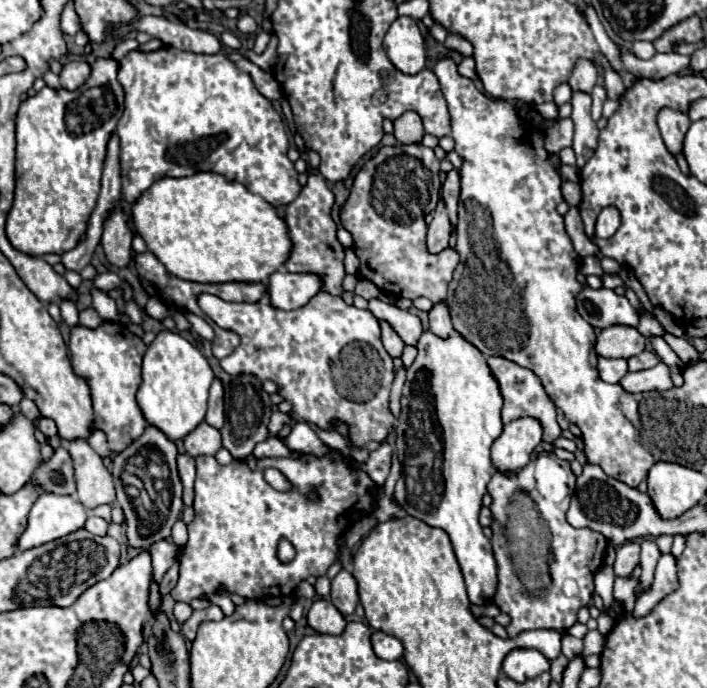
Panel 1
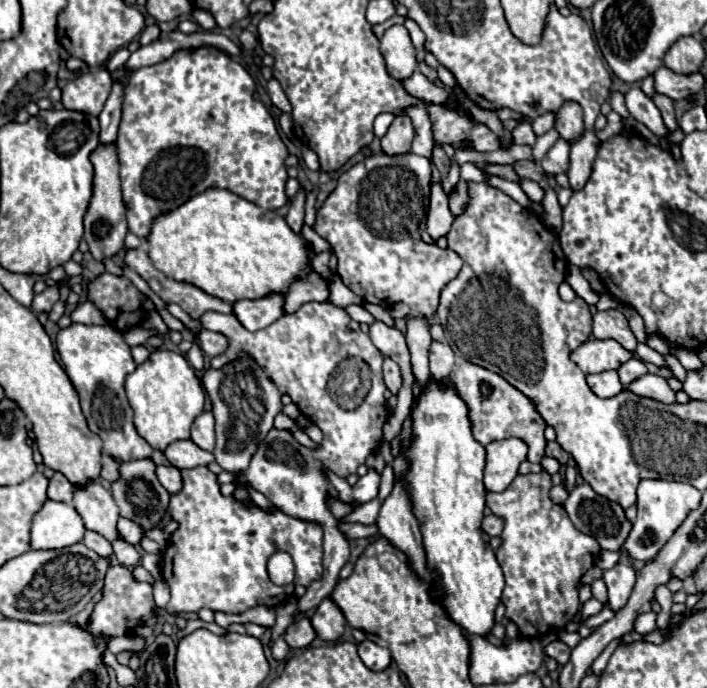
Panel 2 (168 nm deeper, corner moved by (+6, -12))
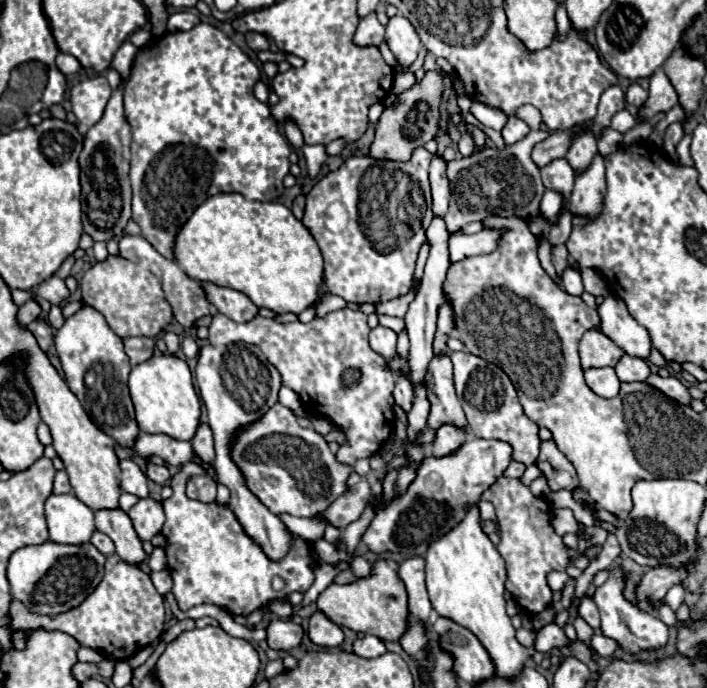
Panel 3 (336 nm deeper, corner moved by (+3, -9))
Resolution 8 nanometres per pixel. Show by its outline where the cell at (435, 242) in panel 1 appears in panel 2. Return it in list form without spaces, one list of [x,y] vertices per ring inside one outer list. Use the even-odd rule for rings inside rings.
[[[441,184],[431,186],[431,200],[429,200],[429,214],[427,214],[427,234],[433,240],[449,234],[455,216],[449,210],[449,198],[443,192]]]

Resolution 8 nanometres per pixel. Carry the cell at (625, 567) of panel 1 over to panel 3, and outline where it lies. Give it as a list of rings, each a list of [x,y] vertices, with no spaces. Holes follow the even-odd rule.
[[[610,569],[610,577],[604,585],[596,587],[592,599],[600,609],[600,619],[602,619],[602,635],[610,637],[618,643],[618,647],[626,653],[640,653],[648,649],[660,649],[666,647],[668,643],[668,627],[652,613],[640,611],[638,607],[630,605],[624,595],[624,569]]]

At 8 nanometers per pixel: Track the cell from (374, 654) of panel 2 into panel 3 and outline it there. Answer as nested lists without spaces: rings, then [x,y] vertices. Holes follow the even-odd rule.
[[[364,635],[364,637],[354,641],[354,653],[360,655],[360,657],[370,659],[370,657],[380,657],[380,653],[386,653],[386,647],[378,637]]]

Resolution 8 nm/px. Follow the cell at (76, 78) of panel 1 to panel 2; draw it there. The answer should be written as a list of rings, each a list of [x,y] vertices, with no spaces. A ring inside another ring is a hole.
[[[101,68],[97,72],[87,72],[65,84],[61,102],[67,110],[93,112],[97,116],[109,98],[111,86],[113,82],[107,68]]]

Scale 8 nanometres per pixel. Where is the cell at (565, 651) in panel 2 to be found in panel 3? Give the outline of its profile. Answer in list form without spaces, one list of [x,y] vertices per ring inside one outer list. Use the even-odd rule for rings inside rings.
[[[548,623],[544,625],[538,633],[536,633],[536,651],[550,651],[554,647],[564,647],[568,645],[570,639],[564,635],[564,629],[558,625],[558,623]]]

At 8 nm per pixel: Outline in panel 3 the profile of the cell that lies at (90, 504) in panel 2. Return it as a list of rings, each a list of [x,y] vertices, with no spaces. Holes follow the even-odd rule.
[[[102,509],[96,511],[96,529],[106,533],[114,545],[116,553],[130,565],[140,565],[146,561],[146,553],[142,549],[142,541],[136,535],[130,517],[122,509]]]

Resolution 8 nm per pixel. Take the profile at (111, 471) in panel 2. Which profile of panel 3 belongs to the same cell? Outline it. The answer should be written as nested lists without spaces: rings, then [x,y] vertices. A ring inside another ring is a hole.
[[[126,459],[126,461],[120,461],[120,485],[126,493],[132,493],[136,497],[148,497],[149,489],[146,487],[146,475],[142,473],[142,469]]]

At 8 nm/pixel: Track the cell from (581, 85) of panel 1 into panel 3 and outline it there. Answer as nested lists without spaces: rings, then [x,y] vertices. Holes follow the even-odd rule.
[[[576,133],[576,137],[572,137],[572,145],[568,149],[566,161],[578,175],[584,169],[588,169],[588,165],[592,163],[596,153],[598,153],[598,149],[596,149],[596,139],[592,137],[592,133]]]

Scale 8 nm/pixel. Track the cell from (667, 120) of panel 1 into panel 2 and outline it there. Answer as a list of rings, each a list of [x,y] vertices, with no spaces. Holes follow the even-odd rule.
[[[635,86],[625,94],[625,106],[627,106],[631,118],[645,124],[657,138],[669,136],[669,128],[665,126],[661,112],[657,110],[657,106],[651,102],[651,98],[641,88]]]

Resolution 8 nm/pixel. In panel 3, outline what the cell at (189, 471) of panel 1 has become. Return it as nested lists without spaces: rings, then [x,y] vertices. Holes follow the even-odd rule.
[[[148,461],[148,467],[146,467],[146,475],[148,475],[148,479],[152,479],[154,483],[160,483],[160,485],[168,483],[168,479],[170,479],[170,473],[168,473],[166,467],[158,467],[150,461]]]

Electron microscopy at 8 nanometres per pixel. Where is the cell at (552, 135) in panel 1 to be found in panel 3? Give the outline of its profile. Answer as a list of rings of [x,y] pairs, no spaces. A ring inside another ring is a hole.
[[[560,159],[560,161],[552,161],[552,165],[546,165],[542,169],[542,183],[546,189],[562,193],[562,209],[568,209],[568,199],[574,185],[574,173],[568,161]]]

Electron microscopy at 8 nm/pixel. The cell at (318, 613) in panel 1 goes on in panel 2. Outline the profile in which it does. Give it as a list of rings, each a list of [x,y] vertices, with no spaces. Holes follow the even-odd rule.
[[[301,616],[297,618],[287,630],[285,630],[285,640],[291,648],[307,648],[313,640],[317,638],[315,628],[311,626],[311,618],[309,616]]]

